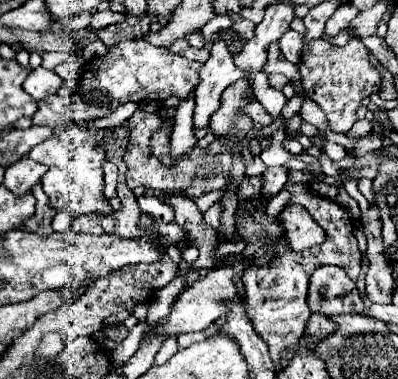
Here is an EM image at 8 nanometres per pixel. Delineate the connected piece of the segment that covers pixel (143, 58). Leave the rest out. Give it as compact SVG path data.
M124 40L120 44L114 46L114 50L110 50L106 56L94 58L90 60L94 62L94 66L90 66L90 70L84 72L84 78L80 82L78 92L74 92L70 98L46 98L38 102L38 112L32 116L34 124L44 124L50 126L54 136L38 146L34 146L30 150L30 158L36 160L38 164L48 166L46 176L42 178L42 188L48 196L50 208L56 212L68 212L74 216L80 214L98 214L98 216L106 216L112 214L112 206L108 204L102 188L104 188L104 180L102 180L102 164L104 164L104 150L100 148L102 138L104 138L104 130L88 130L84 126L84 122L106 116L110 112L114 112L120 104L126 102L144 102L144 100L166 100L168 96L176 96L180 100L190 98L190 94L194 92L196 84L198 84L198 70L202 68L200 62L190 62L180 54L174 54L168 48L156 48L146 40Z

